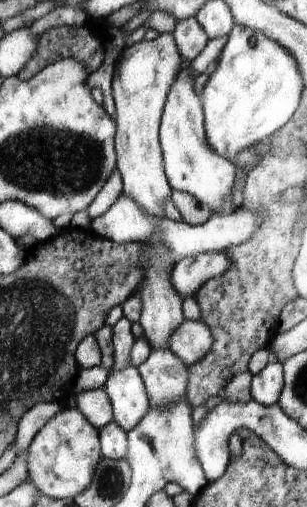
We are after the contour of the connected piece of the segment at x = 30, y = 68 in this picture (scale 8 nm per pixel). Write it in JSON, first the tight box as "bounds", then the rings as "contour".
{"bounds":[16,18,111,81],"contour":[[[102,18],[89,19],[82,26],[65,25],[45,31],[39,35],[37,51],[35,51],[33,59],[29,63],[25,63],[25,67],[16,76],[19,79],[27,81],[31,77],[35,77],[47,65],[51,65],[65,58],[81,61],[85,65],[85,69],[90,73],[97,71],[103,65],[103,59],[105,59],[105,43],[109,41],[109,28],[111,28],[111,25],[107,22],[107,18]]]}

